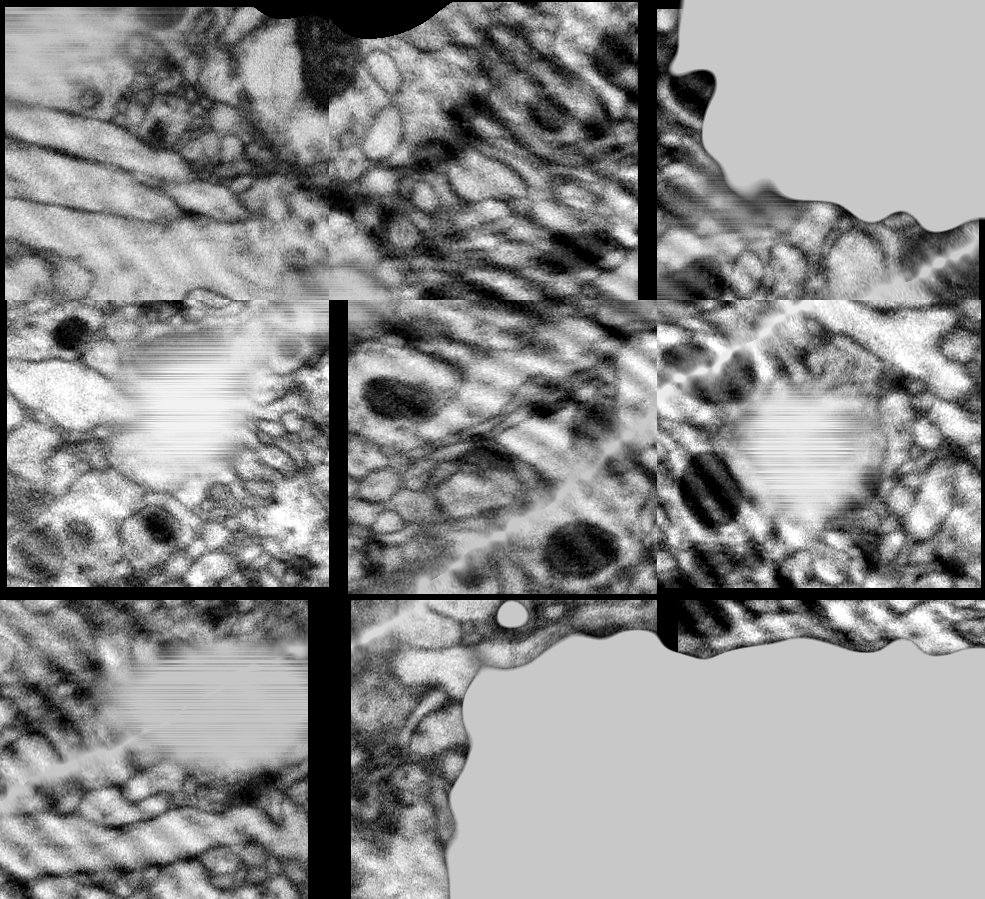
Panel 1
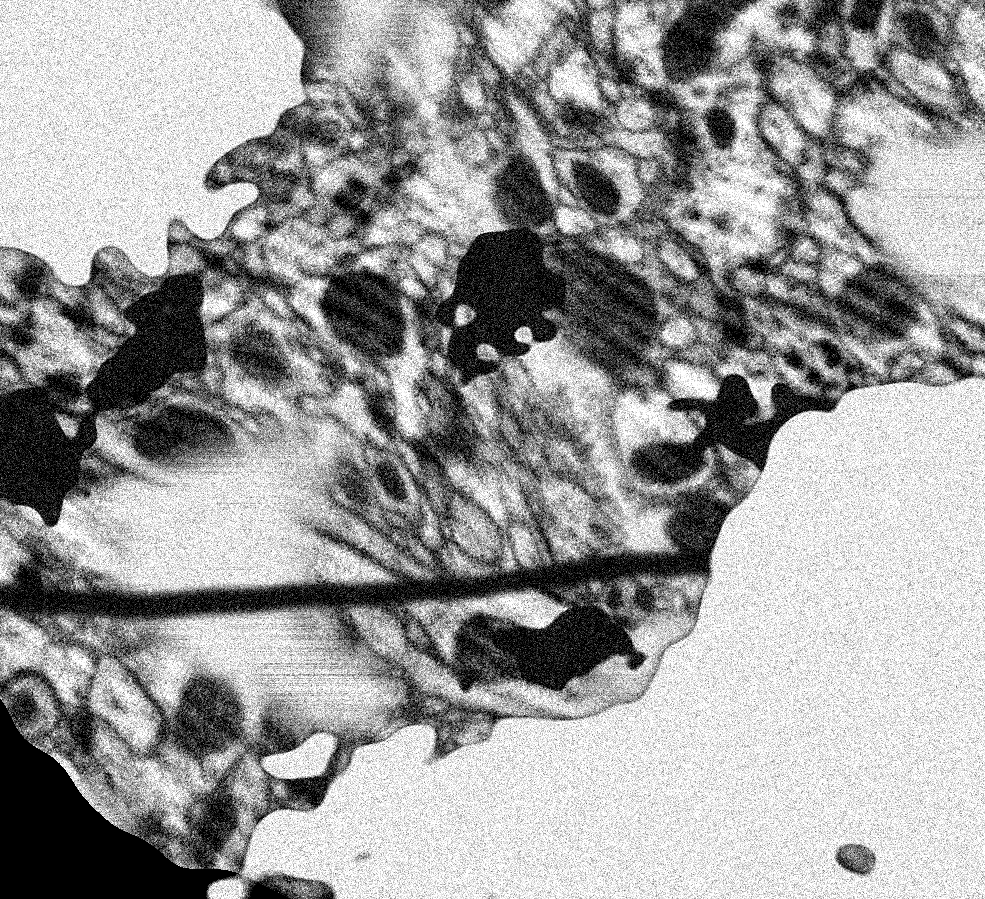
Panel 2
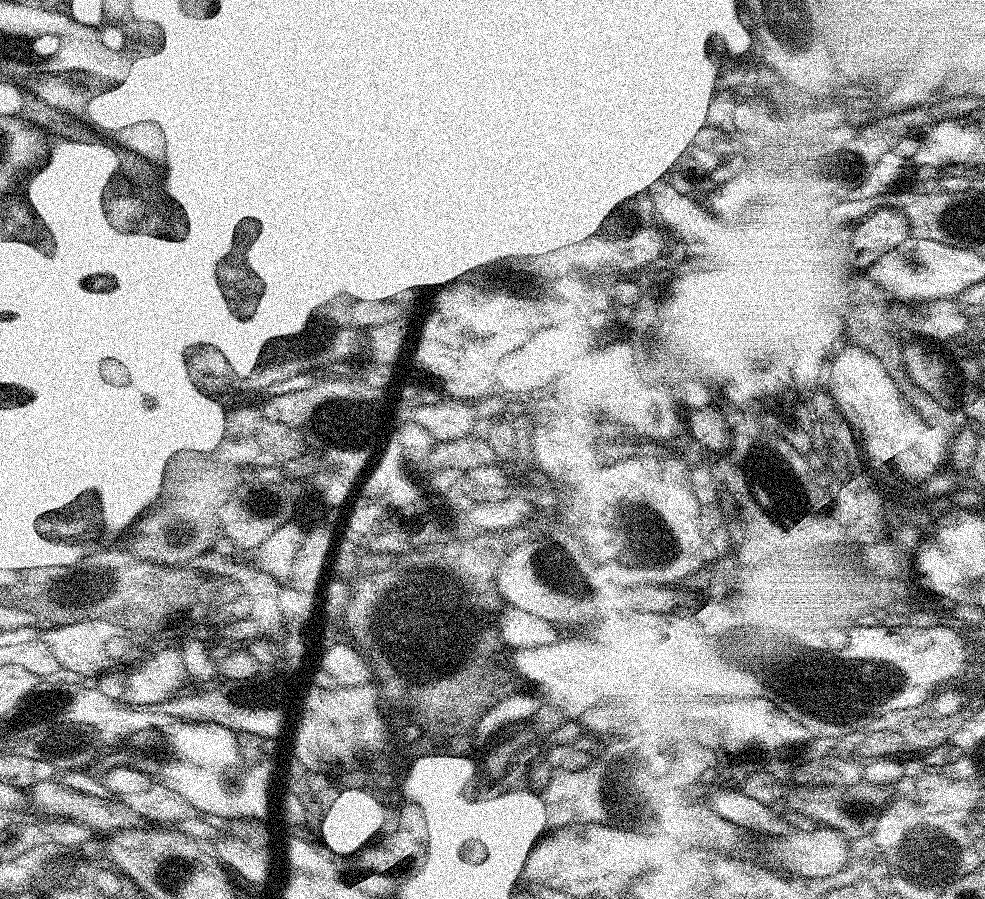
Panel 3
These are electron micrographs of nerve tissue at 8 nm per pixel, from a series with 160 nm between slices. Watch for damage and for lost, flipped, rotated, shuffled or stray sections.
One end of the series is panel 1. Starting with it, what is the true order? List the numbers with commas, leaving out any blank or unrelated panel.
1, 3, 2

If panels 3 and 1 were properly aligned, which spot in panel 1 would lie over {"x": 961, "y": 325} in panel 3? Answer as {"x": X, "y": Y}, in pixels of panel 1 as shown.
{"x": 945, "y": 358}

